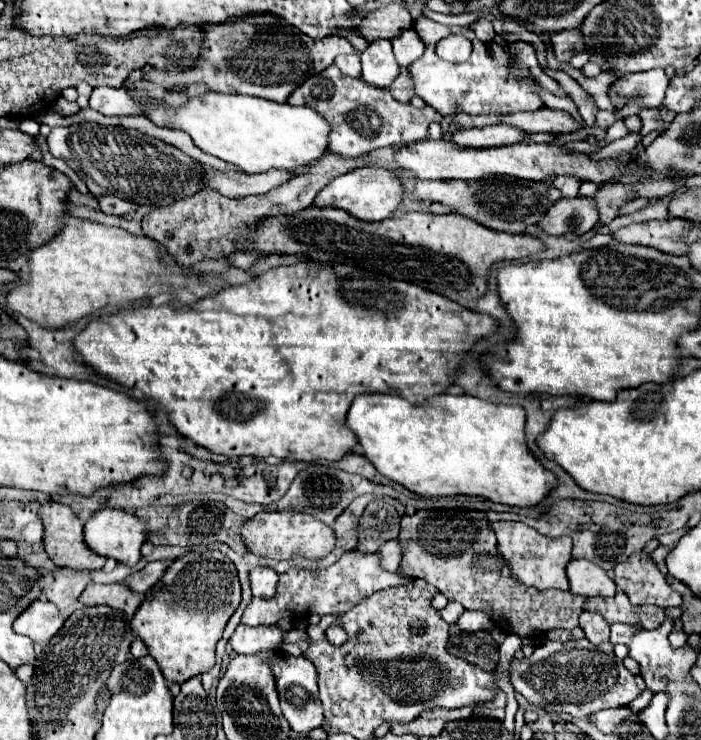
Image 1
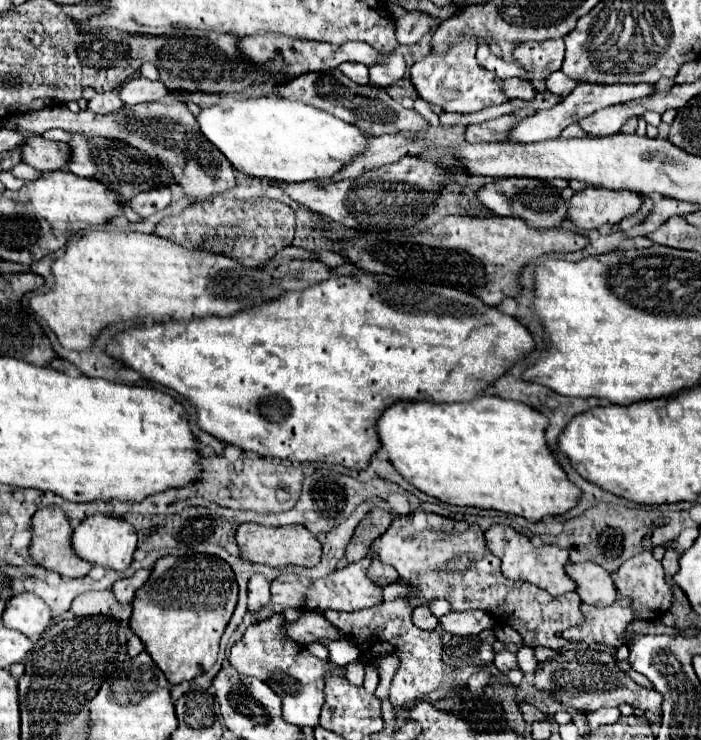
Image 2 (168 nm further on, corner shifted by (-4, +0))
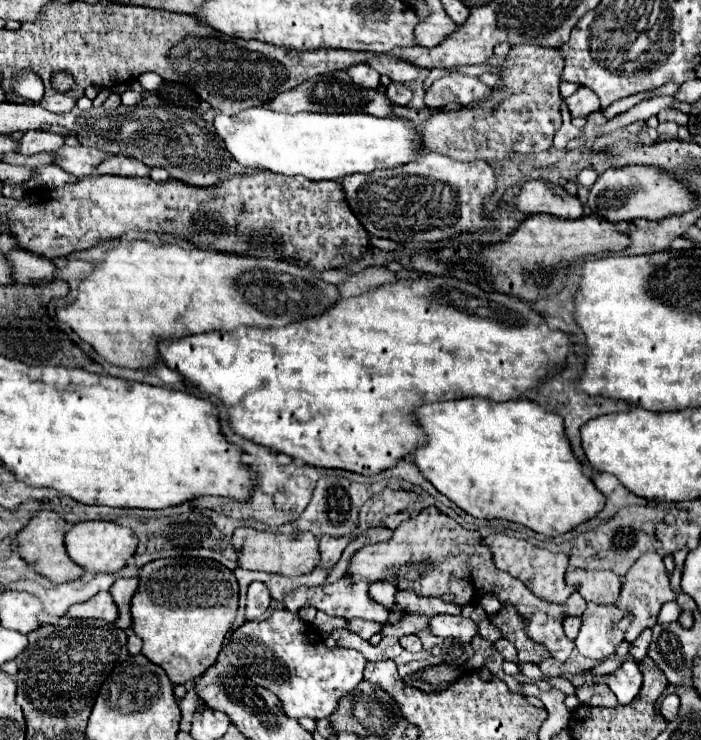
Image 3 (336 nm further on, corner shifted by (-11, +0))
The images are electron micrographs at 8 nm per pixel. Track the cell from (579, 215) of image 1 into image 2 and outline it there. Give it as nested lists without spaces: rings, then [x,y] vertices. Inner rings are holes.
[[[587,186],[575,192],[569,200],[567,218],[579,230],[593,230],[603,224],[619,224],[623,218],[635,214],[645,196],[631,190],[609,190]]]

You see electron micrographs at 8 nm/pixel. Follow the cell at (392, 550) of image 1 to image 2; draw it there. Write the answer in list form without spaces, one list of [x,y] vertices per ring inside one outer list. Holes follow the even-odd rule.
[[[373,560],[371,566],[369,566],[367,576],[369,576],[377,586],[385,588],[387,584],[391,584],[391,582],[397,580],[397,570],[395,570],[395,568],[389,568],[389,566],[385,566],[385,564],[377,562],[377,560]]]

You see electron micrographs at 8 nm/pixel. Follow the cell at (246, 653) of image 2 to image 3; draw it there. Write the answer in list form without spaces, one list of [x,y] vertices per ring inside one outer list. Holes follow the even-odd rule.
[[[274,610],[266,620],[244,622],[232,634],[226,654],[230,662],[242,668],[258,686],[274,692],[284,712],[296,720],[304,716],[314,720],[330,718],[338,700],[350,696],[362,682],[362,672],[368,664],[356,650],[328,650],[324,638],[320,638],[312,624],[302,622],[298,614],[288,610]]]

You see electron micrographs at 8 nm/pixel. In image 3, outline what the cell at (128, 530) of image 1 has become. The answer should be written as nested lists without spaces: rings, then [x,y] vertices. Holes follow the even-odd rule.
[[[96,520],[96,522],[74,524],[66,532],[64,544],[66,544],[68,556],[78,566],[82,566],[84,570],[90,570],[90,572],[120,572],[126,566],[126,562],[134,556],[136,546],[138,546],[138,536],[130,528],[120,526],[116,522]]]

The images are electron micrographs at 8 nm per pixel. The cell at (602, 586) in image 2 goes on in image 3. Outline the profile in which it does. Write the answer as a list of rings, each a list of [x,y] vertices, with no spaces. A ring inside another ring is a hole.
[[[568,570],[566,582],[576,584],[576,590],[594,604],[616,604],[622,582],[610,570]]]

